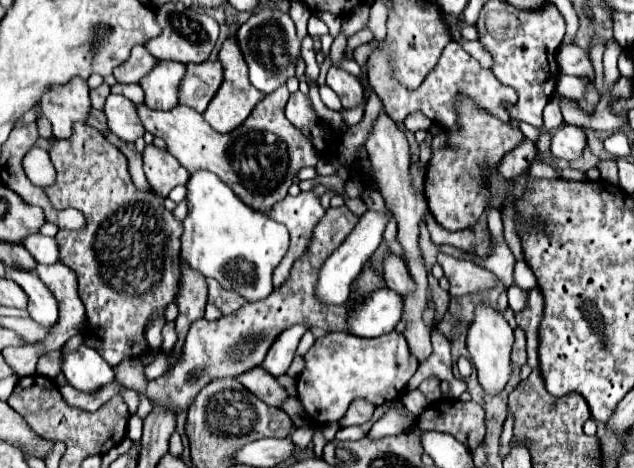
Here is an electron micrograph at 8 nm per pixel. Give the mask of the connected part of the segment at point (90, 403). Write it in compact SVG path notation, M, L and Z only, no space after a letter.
M63 373L57 376L57 386L63 394L63 398L71 404L71 406L77 406L77 408L83 408L83 410L97 410L103 402L107 402L109 398L121 394L121 388L117 384L111 384L111 386L105 386L105 390L101 390L97 396L89 396L89 394L83 394L83 392L77 392L75 388L71 388L65 380Z

